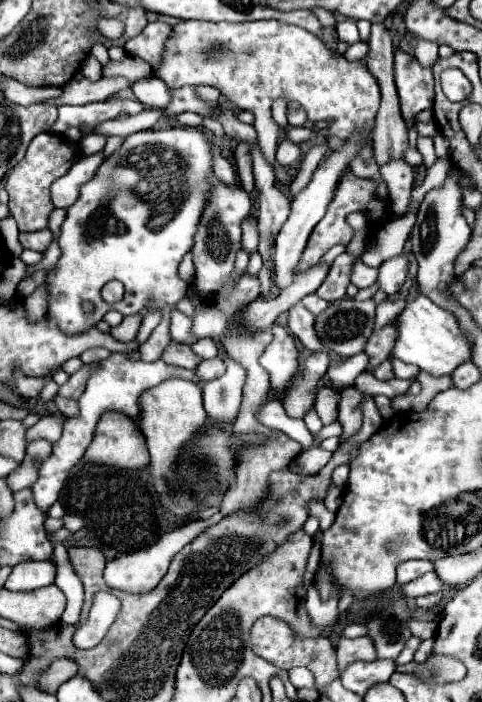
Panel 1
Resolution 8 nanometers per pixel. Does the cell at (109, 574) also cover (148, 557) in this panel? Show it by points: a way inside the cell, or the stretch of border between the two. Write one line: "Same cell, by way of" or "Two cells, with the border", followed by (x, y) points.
Same cell, by way of (128, 571)

